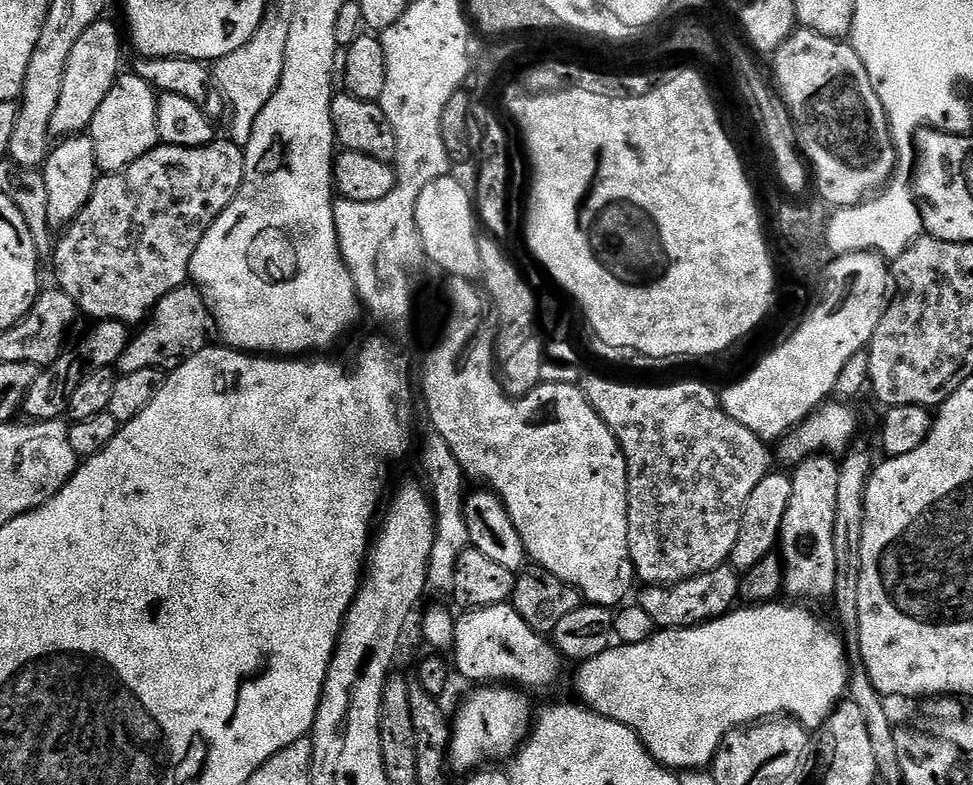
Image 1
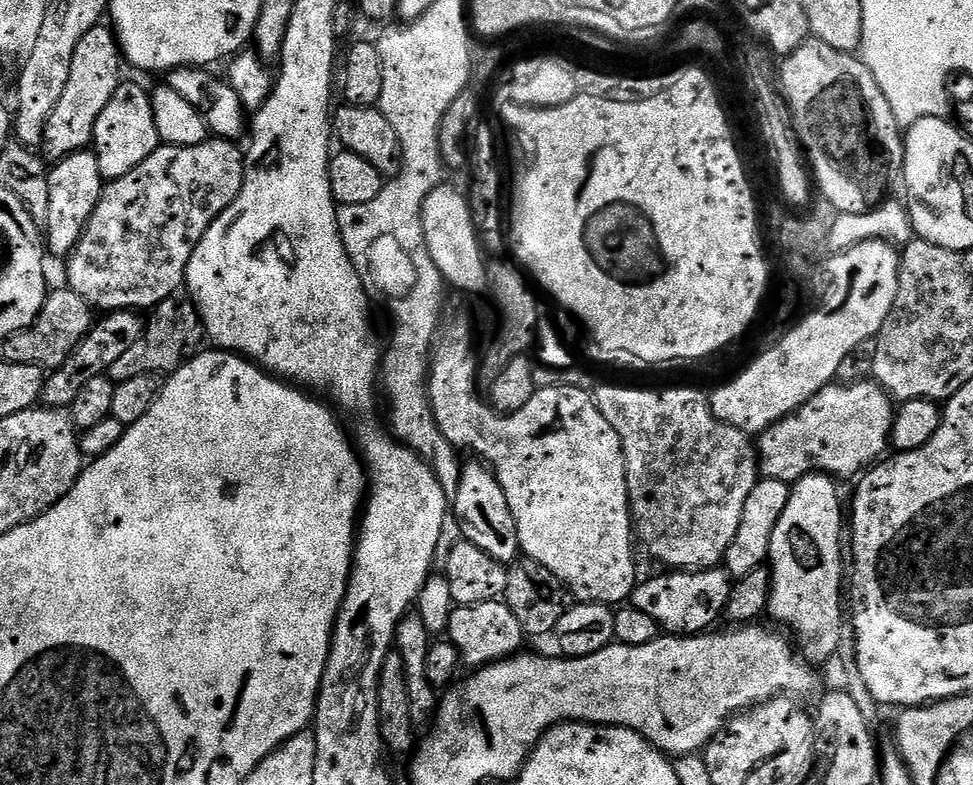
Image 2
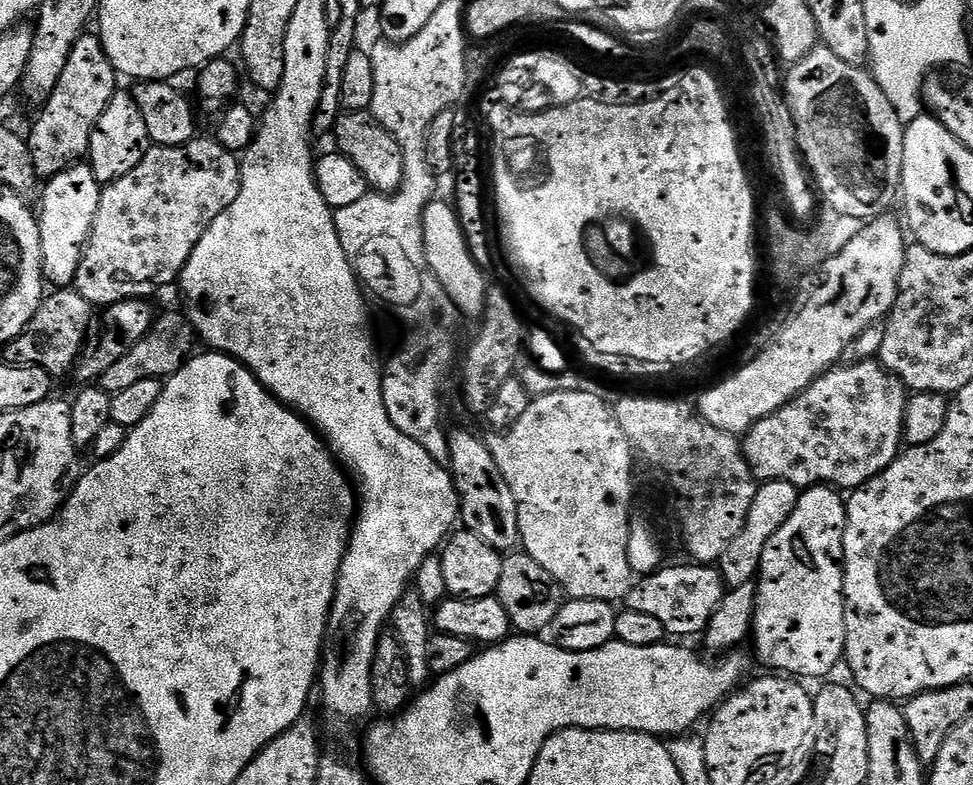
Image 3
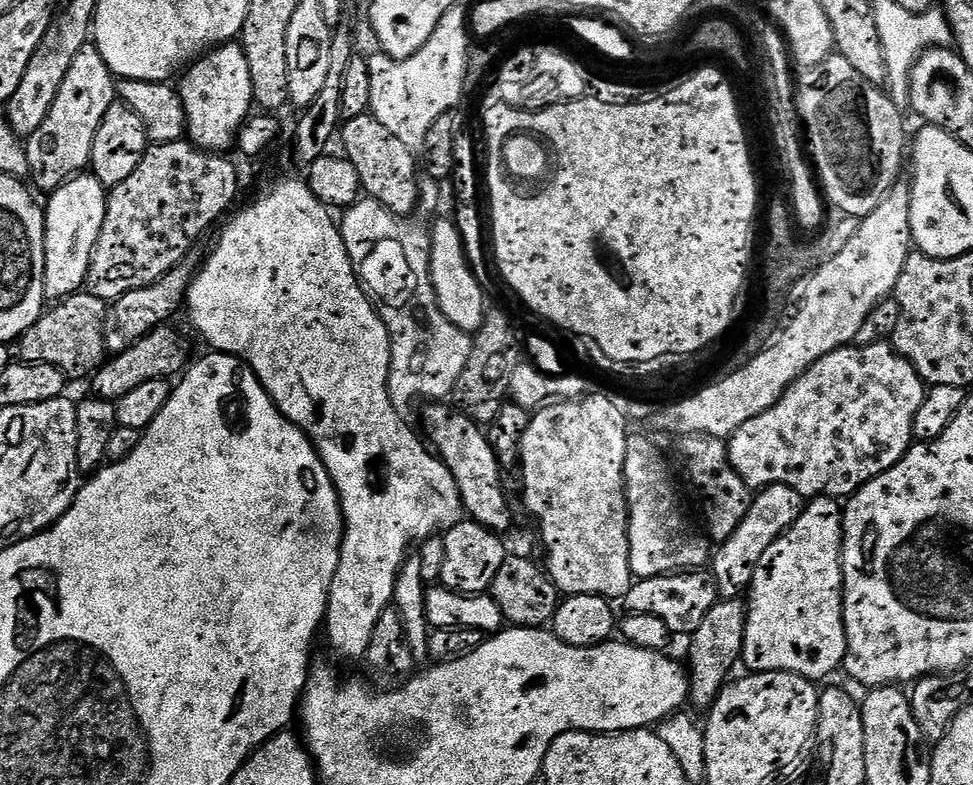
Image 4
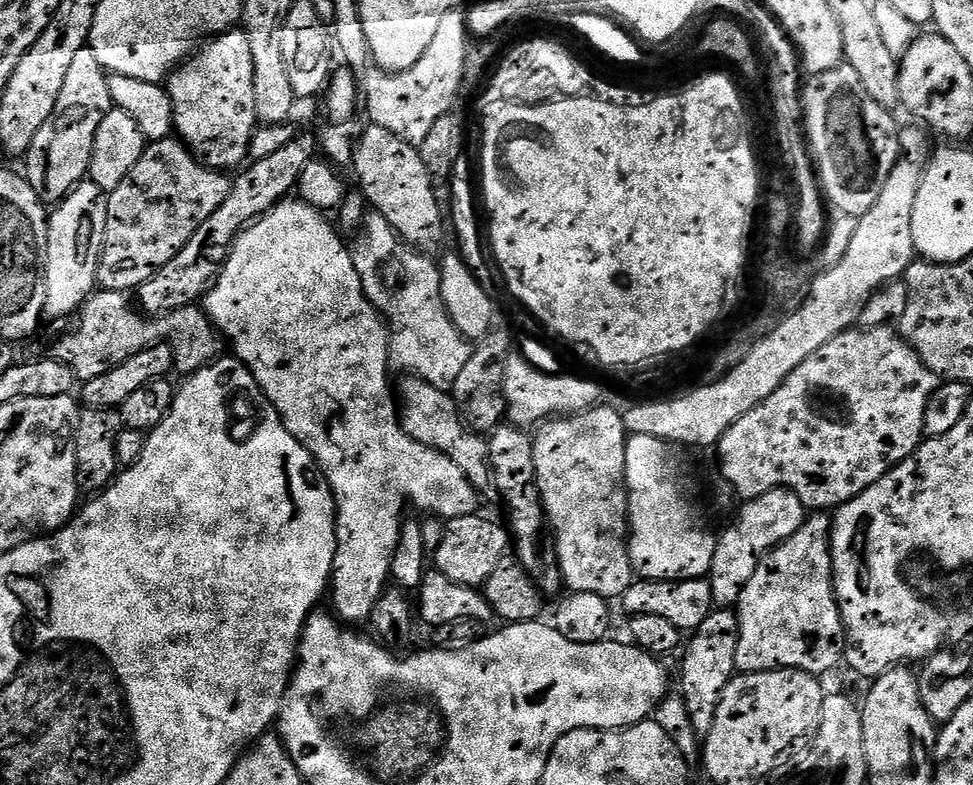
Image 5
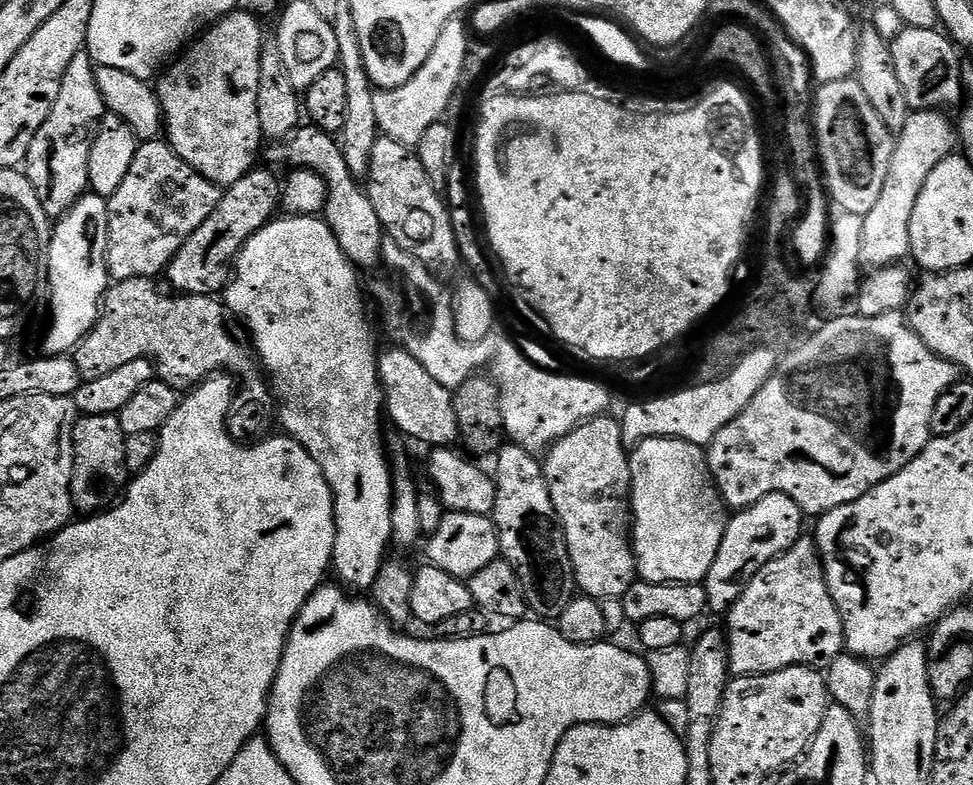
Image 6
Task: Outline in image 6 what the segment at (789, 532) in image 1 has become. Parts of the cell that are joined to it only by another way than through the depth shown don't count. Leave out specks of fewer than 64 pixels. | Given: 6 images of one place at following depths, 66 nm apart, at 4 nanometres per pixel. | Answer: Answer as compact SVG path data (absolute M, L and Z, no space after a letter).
M808 534L801 535L796 544L790 546L790 550L786 550L778 558L774 558L766 566L762 566L762 570L758 574L754 574L754 578L746 586L746 590L738 598L738 602L726 613L726 620L728 620L728 628L726 627L726 635L728 637L728 667L733 677L760 676L764 672L777 672L783 668L798 666L799 664L807 664L810 668L819 669L821 666L831 664L832 661L839 658L845 651L844 623L840 621L836 603L828 589L828 583L824 577L824 563L820 561L820 551L816 548L815 539Z

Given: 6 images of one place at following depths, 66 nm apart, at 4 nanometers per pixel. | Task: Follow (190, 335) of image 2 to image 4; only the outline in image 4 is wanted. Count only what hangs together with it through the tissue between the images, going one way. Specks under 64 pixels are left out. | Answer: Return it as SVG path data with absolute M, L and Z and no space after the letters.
M161 326L124 351L105 359L103 366L90 377L91 391L103 400L115 402L122 398L122 394L130 394L130 390L142 386L142 382L172 378L172 375L175 377L183 373L185 368L186 359L184 360L184 348L180 345L179 334L172 329L172 326Z

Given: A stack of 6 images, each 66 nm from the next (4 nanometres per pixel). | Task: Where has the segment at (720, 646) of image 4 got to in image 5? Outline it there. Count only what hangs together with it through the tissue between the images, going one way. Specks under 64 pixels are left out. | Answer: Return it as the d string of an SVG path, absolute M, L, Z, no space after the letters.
M716 608L691 633L692 640L683 649L684 661L680 664L679 695L683 696L691 725L700 738L707 738L714 730L714 718L718 718L718 706L726 686L730 686L732 677L737 675L736 659L738 658L738 634L740 623L732 608Z

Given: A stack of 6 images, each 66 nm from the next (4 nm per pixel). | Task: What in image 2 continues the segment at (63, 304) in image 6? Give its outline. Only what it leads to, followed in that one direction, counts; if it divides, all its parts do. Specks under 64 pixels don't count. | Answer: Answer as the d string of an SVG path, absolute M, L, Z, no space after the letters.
M85 150L70 154L64 160L55 161L48 173L50 182L50 218L46 225L46 248L61 258L67 257L76 248L88 220L98 206L100 191L105 179L98 170L95 151Z

